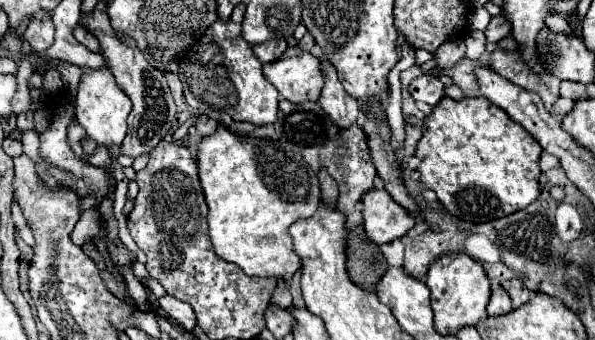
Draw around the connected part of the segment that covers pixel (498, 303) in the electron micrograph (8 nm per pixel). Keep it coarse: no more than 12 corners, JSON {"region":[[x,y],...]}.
{"region":[[494,288],[488,302],[490,316],[502,316],[512,310],[504,288]]}

